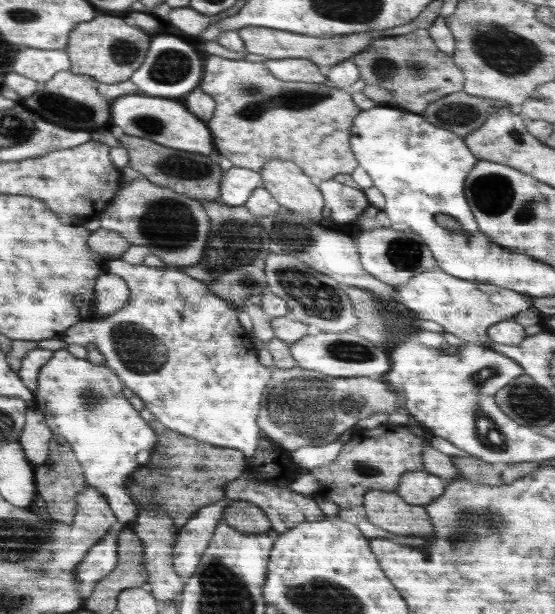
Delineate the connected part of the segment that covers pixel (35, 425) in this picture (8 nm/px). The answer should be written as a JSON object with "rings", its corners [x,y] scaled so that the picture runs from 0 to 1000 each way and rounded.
{"rings":[[[54,660],[47,671],[47,691],[31,718],[43,733],[47,748],[59,757],[76,757],[86,744],[92,699],[79,689],[72,668]]]}

